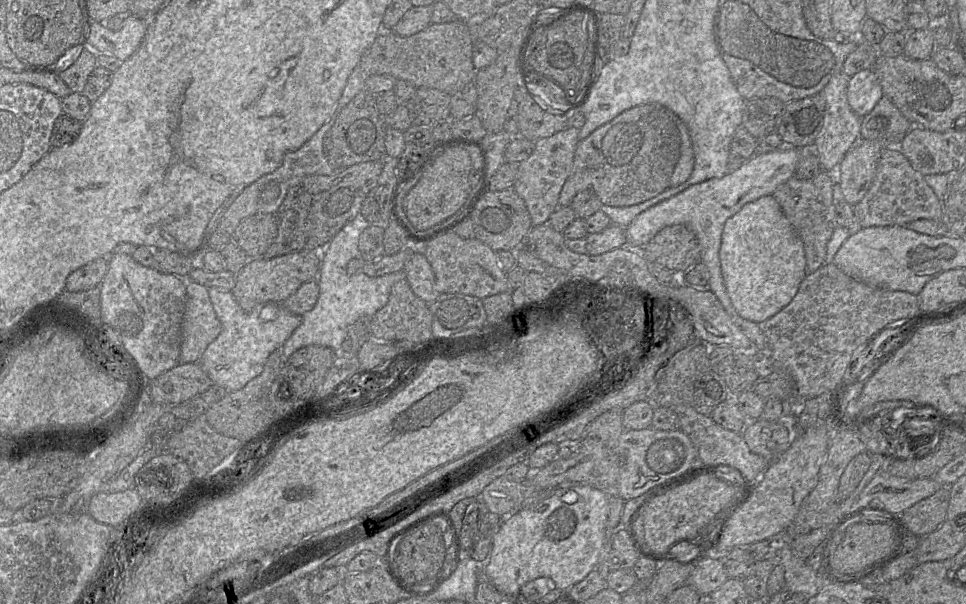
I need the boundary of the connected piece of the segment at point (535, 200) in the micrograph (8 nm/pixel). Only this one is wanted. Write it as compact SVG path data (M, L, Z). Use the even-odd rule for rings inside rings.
M568 127L550 137L536 140L533 153L519 164L517 179L512 188L524 200L533 226L548 223L558 208L560 192L573 164L579 132L580 129Z

